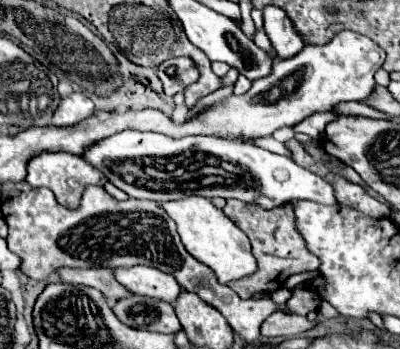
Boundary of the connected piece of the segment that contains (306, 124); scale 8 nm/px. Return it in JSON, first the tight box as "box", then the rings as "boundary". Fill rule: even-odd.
{"box":[294,112,336,140],"boundary":[[[318,112],[318,114],[312,114],[310,118],[304,118],[298,126],[294,126],[294,132],[302,132],[302,134],[308,134],[312,136],[314,140],[320,140],[322,138],[322,132],[326,128],[326,124],[330,120],[334,120],[336,114],[332,112]]]}

